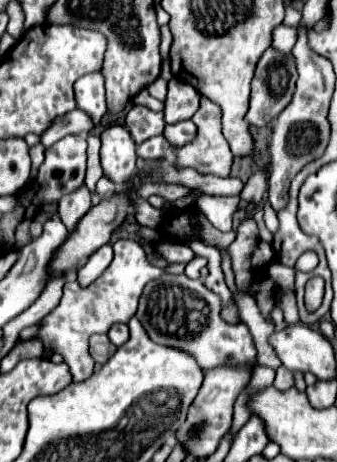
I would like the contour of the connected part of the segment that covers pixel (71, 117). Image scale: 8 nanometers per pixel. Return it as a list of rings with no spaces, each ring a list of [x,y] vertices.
[[[73,109],[71,113],[67,113],[65,117],[57,117],[57,121],[53,121],[53,125],[49,127],[49,133],[41,135],[41,143],[45,147],[53,145],[55,141],[59,141],[61,137],[67,135],[75,135],[75,133],[91,133],[95,127],[95,121],[81,109]]]

